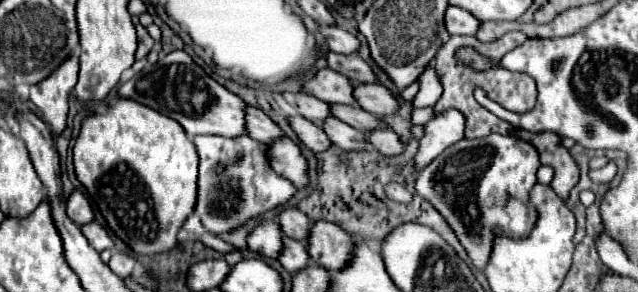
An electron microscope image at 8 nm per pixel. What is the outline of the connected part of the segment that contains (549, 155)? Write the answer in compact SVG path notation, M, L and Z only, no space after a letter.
M518 129L518 137L526 143L532 143L538 153L540 153L540 163L550 165L554 169L554 179L552 179L552 189L562 197L564 201L568 199L568 191L578 183L580 169L574 157L560 145L560 137L552 133L540 133L532 135L528 131Z

